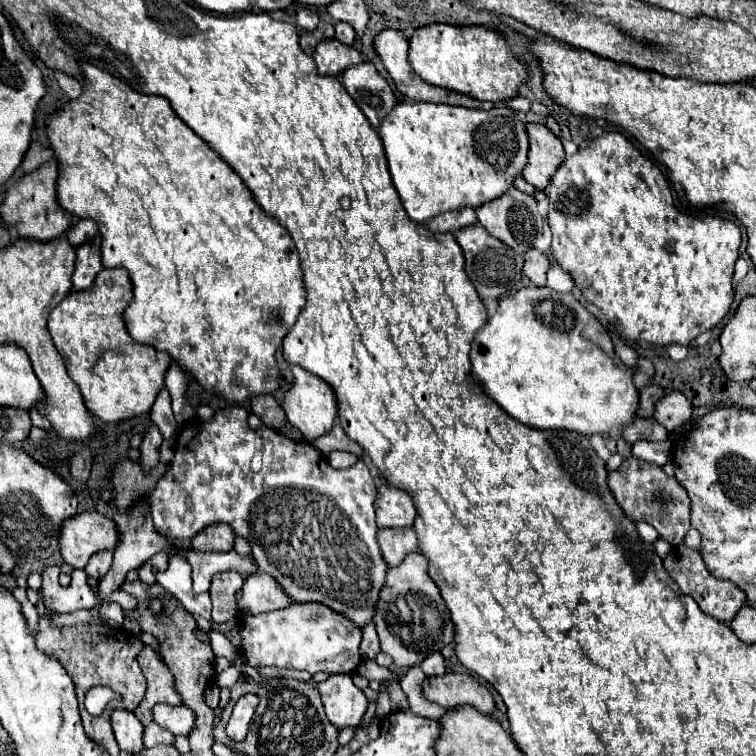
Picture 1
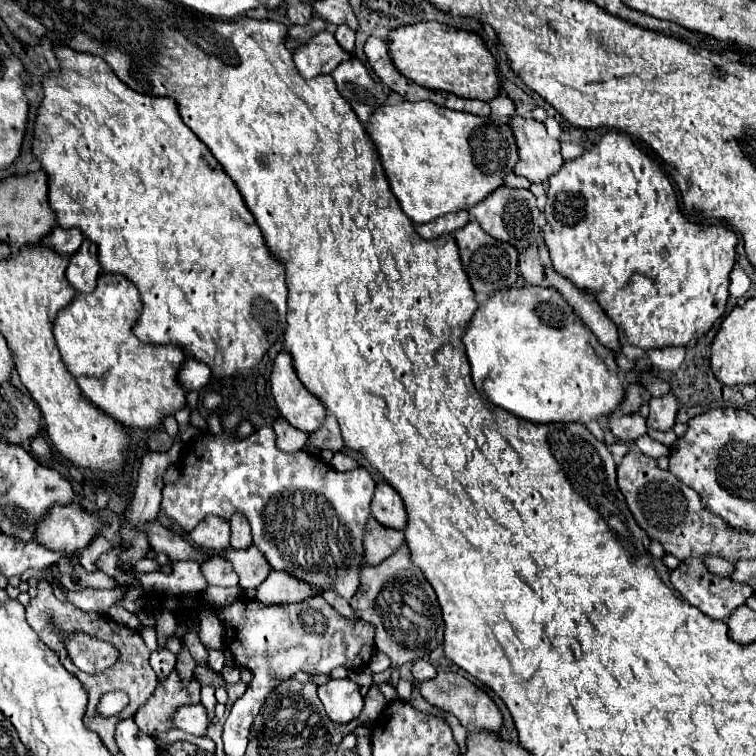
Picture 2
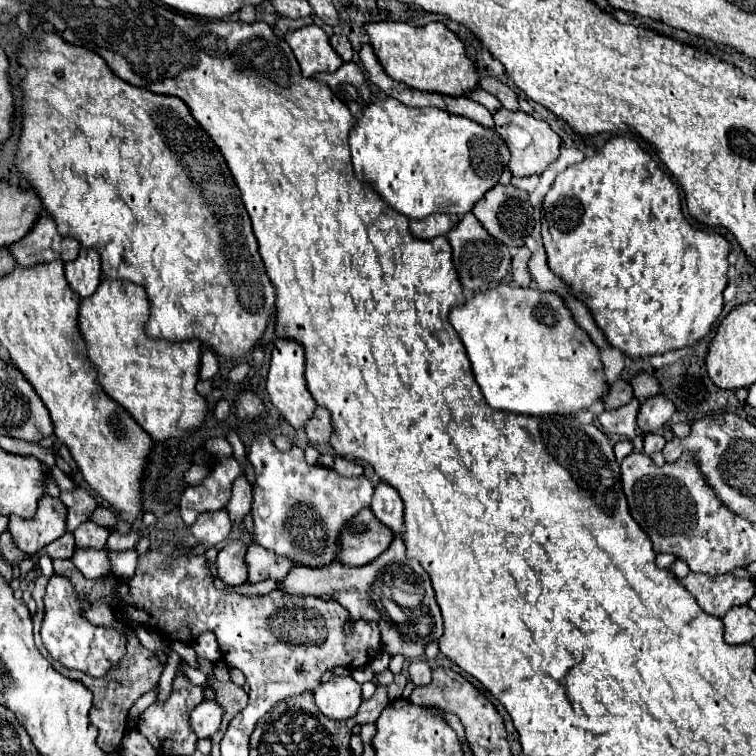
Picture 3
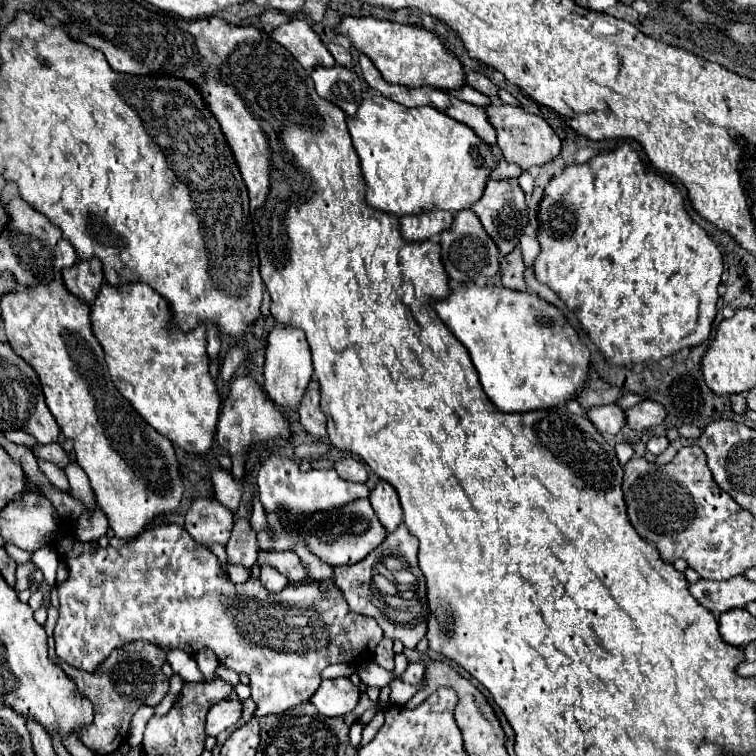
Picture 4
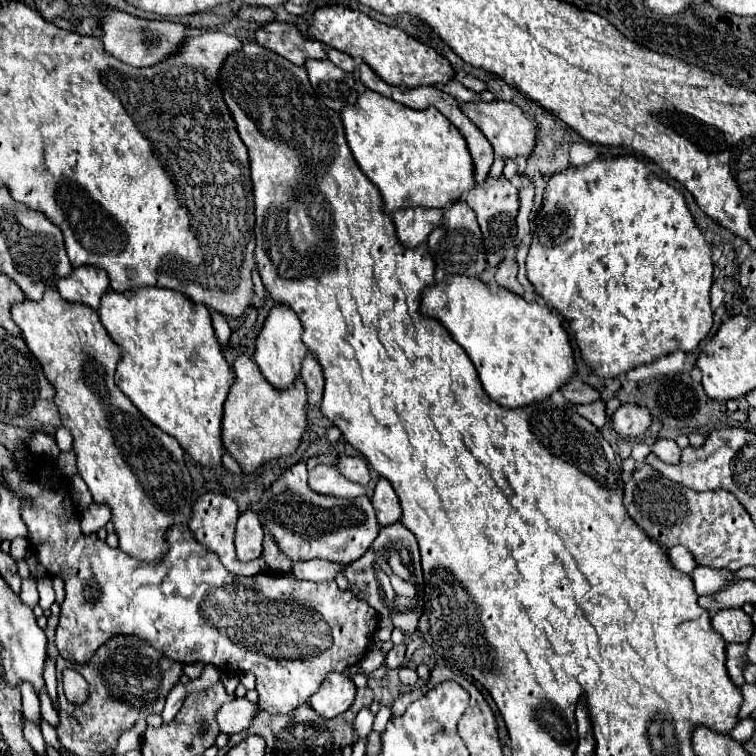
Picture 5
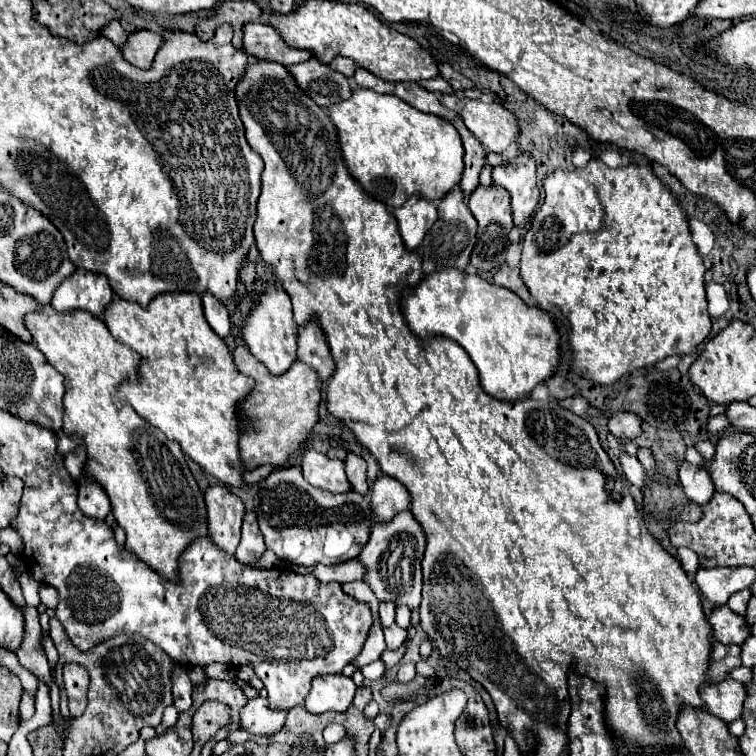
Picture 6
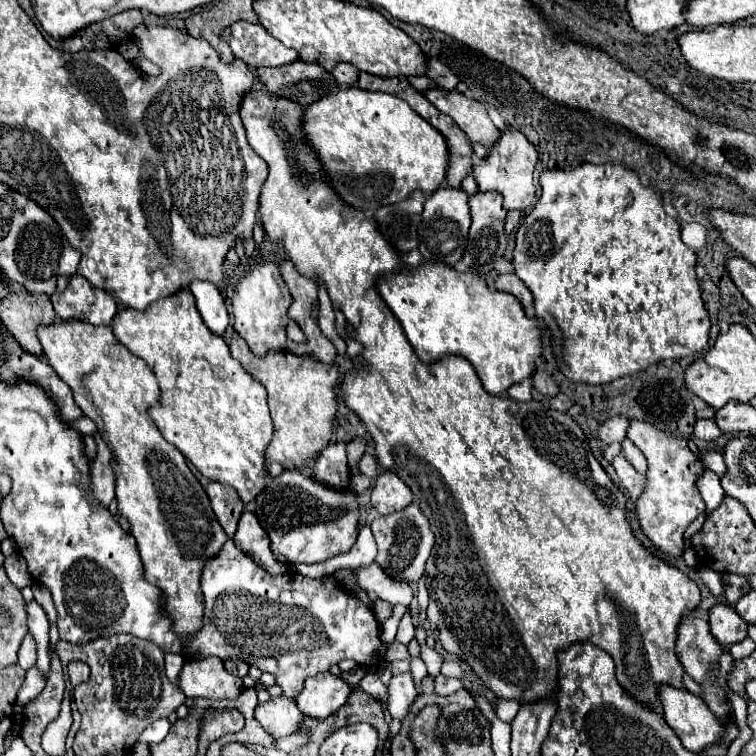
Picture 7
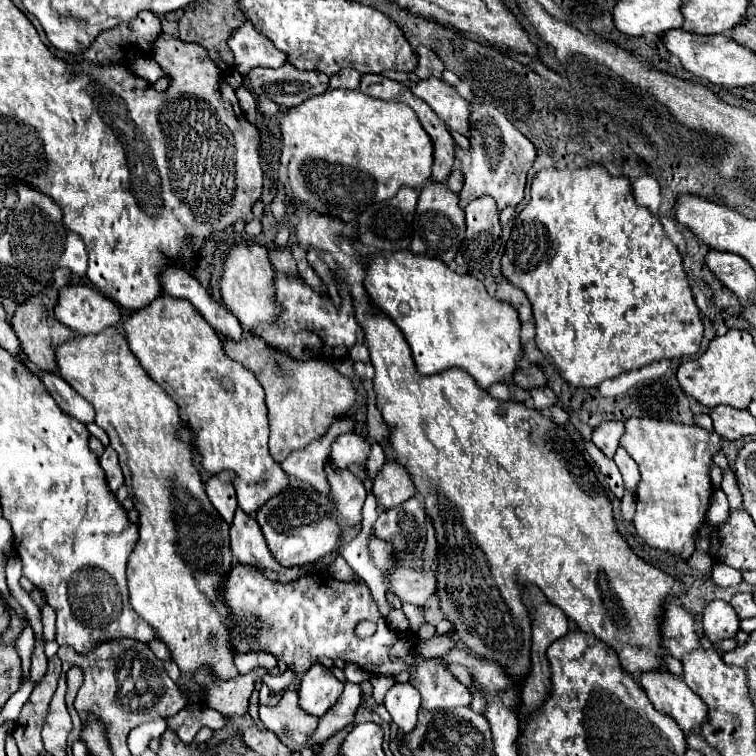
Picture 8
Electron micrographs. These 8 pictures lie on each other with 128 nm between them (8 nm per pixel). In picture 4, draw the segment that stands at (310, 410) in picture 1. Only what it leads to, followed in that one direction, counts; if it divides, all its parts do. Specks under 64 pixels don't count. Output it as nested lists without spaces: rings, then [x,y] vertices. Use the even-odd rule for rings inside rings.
[[[274,326],[274,330],[268,334],[266,364],[264,364],[266,394],[274,404],[282,406],[284,410],[298,410],[310,380],[312,380],[312,360],[310,360],[310,348],[306,344],[304,332],[292,326]]]

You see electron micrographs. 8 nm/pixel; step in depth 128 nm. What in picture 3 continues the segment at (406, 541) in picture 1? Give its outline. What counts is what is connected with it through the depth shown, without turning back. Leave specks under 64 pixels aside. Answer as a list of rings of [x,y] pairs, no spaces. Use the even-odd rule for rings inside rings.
[[[362,510],[346,524],[340,538],[342,552],[338,560],[350,566],[364,566],[392,544],[394,534],[372,514],[372,510]]]

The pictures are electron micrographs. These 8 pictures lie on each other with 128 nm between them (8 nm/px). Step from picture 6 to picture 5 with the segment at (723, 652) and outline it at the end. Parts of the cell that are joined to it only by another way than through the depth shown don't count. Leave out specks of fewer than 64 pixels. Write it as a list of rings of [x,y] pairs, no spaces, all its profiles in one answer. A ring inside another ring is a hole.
[[[728,644],[726,646],[726,652],[728,652],[728,674],[730,678],[734,680],[736,686],[744,686],[744,668],[750,664],[746,660],[746,644]]]

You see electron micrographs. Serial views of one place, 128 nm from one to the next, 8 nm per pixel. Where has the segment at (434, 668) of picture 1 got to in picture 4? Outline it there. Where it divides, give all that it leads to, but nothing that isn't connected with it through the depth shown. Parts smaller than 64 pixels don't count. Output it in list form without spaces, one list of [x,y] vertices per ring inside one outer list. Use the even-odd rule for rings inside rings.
[[[412,662],[412,664],[408,664],[402,680],[416,686],[416,684],[420,684],[420,682],[424,680],[424,670],[426,670],[426,668],[424,668],[420,662]]]

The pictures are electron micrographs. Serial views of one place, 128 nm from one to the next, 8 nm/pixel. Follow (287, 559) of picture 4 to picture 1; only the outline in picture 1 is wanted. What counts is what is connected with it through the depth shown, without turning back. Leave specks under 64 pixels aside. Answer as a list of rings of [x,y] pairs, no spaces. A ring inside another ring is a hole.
[[[234,550],[218,554],[200,554],[200,552],[188,552],[188,562],[192,566],[192,580],[194,580],[194,592],[208,592],[210,580],[214,574],[224,572],[224,570],[236,570],[236,572],[256,572],[254,560],[248,556],[238,556]]]

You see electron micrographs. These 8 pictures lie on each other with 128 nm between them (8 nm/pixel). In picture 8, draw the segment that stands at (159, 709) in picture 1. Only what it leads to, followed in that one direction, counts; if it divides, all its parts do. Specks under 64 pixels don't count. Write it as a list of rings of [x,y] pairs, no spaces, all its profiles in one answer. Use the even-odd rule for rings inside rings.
[[[286,690],[276,706],[260,706],[260,720],[266,730],[274,732],[290,750],[298,750],[314,732],[318,718],[298,706],[298,692]]]

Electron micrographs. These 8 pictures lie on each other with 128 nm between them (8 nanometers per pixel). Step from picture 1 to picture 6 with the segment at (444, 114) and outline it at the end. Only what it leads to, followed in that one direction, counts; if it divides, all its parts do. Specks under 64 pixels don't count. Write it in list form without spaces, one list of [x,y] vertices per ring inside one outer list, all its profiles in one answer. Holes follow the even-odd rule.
[[[358,88],[350,100],[334,104],[332,108],[328,108],[328,112],[338,128],[338,140],[350,174],[372,198],[384,202],[388,208],[402,206],[414,194],[424,196],[430,202],[438,202],[450,190],[458,188],[464,168],[464,148],[456,128],[448,120],[442,120],[434,114],[418,112],[416,108],[410,108],[404,100],[398,100],[398,96],[384,96],[364,88]]]

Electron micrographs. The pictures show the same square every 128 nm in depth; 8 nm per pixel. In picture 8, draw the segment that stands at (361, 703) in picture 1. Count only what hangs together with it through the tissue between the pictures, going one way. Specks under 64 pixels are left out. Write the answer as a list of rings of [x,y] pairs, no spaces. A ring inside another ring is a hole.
[[[314,664],[304,676],[300,684],[300,708],[310,712],[312,716],[324,716],[336,702],[338,696],[342,694],[344,684],[334,678],[334,674],[322,666]]]

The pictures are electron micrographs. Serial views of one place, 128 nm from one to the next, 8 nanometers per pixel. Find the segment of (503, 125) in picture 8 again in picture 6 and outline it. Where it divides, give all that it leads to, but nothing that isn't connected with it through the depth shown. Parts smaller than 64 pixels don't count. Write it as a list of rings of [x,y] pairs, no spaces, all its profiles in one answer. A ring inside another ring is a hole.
[[[520,152],[520,156],[492,170],[494,184],[506,188],[512,196],[512,218],[518,228],[524,228],[532,212],[538,206],[538,186],[536,186],[536,166],[534,160]]]

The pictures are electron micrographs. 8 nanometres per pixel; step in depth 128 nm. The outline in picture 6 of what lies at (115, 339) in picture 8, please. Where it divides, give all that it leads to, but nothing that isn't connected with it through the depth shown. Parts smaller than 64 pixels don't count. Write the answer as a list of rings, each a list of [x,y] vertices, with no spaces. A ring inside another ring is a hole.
[[[44,306],[44,310],[26,314],[24,324],[34,338],[34,344],[42,350],[46,360],[64,376],[64,434],[70,438],[80,438],[80,444],[86,448],[84,476],[92,482],[100,484],[110,498],[112,514],[118,526],[126,532],[124,548],[136,554],[142,562],[146,562],[152,570],[162,574],[168,580],[174,580],[174,572],[178,572],[178,556],[180,552],[198,536],[208,536],[206,530],[206,508],[204,496],[186,464],[184,452],[178,442],[168,440],[158,428],[150,426],[128,402],[116,402],[114,390],[116,386],[136,374],[138,352],[120,344],[112,338],[104,320],[92,316],[90,312],[74,310],[74,312],[54,312],[54,308]]]

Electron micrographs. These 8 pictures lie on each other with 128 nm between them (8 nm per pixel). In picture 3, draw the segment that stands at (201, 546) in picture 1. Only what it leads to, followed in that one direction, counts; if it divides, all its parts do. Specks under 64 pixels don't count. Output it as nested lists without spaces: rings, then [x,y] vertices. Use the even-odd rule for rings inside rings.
[[[226,510],[204,512],[198,516],[194,526],[190,528],[194,538],[204,546],[216,546],[224,542],[230,536],[230,530],[232,530],[232,524]]]

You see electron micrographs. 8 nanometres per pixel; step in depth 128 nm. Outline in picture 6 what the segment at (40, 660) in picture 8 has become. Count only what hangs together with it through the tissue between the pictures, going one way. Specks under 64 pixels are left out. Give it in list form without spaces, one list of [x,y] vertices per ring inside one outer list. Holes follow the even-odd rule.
[[[22,694],[22,702],[20,702],[20,718],[22,720],[30,720],[34,716],[34,698],[28,694]]]

